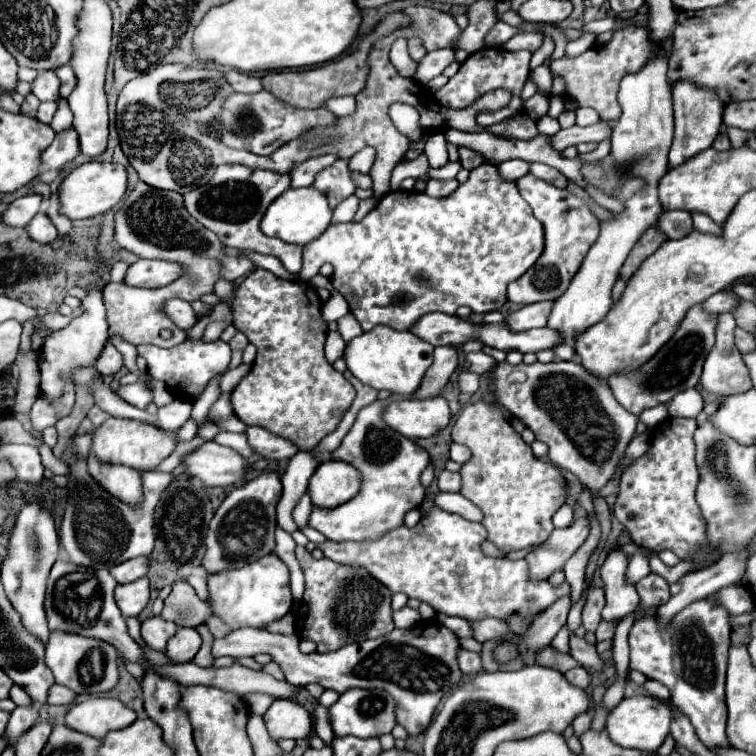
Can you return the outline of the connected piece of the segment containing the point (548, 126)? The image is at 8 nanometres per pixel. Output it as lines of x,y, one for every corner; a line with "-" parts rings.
545,115
543,119
539,119
539,121
537,121
537,129
539,129
539,133
541,133
541,135
549,135
549,137
551,137
551,135
555,135
561,127
559,127
559,121
557,121
557,119
553,119
553,117
547,117
547,115

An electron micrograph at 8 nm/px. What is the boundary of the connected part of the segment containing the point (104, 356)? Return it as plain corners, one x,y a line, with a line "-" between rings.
107,343
105,349
103,349
103,353
99,355
95,367
105,377
113,377
113,375
117,375
123,369
123,355
111,343

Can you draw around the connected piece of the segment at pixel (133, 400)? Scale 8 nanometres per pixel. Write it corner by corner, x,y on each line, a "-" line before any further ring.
137,381
135,385
121,385
117,393
121,399
139,409
147,409
147,405
153,401
153,393
141,381

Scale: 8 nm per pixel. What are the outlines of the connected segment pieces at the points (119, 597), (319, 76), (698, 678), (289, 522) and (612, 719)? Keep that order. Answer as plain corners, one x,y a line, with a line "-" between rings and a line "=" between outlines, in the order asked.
143,577
143,579
137,579
127,585
117,585
115,601
125,617
139,615
145,609
145,605
149,603
149,579
=
391,13
387,15
377,29
363,37
359,47
355,51
349,51
345,55
341,55
341,59
333,59
329,63
323,63
319,67
313,69
287,69
283,71
269,71
263,77
263,89
267,89
271,95
275,95
281,101
287,101
287,105
291,107
299,107
299,109
319,109
327,99
331,97
343,97
343,95
357,95
367,81
367,55
373,47
373,43
389,33
393,33
397,27
407,27
409,25
409,17
405,13
=
697,599
679,611
671,625
663,627
657,615
639,617
629,631
631,663
629,669
637,669
647,679
655,679
671,691
671,701
683,715
689,717
699,739
707,749
729,747
725,735
727,707
725,707
725,671
727,651
731,647
731,623
729,611
711,599
=
299,451
293,459
289,459
289,465
287,465
287,471
285,475
281,477
281,483
283,483
283,497
277,505
277,523
287,531
287,533
293,533
297,527
295,527
295,521
291,517
291,511
297,503
297,499
305,493
307,489
307,483
309,483
309,477
313,475
313,471
317,469
319,461
307,453
307,451
=
637,695
637,697
631,697
631,699
623,699
609,713
607,731
609,731
609,737
621,747
657,753
657,749
663,745
665,737
669,735
671,719
673,719
673,711
671,711
669,703
659,701
655,697
649,697
649,695

